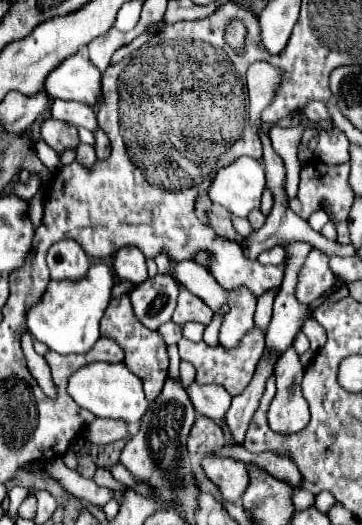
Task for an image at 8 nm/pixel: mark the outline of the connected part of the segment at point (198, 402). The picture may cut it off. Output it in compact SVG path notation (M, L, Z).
M193 381L189 387L185 387L185 391L197 415L205 415L209 419L225 417L231 397L225 393L225 389L221 389L221 385L199 385Z

